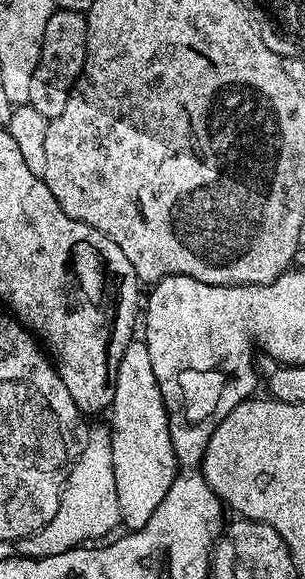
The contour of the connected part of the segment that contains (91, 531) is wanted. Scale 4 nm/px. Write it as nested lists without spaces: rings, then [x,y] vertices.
[[[94,423],[90,427],[87,442],[83,446],[83,454],[79,454],[61,492],[59,510],[55,510],[55,518],[51,518],[51,522],[47,522],[47,526],[43,526],[35,534],[16,541],[16,555],[31,556],[34,560],[47,558],[51,554],[63,554],[72,548],[100,541],[105,538],[100,536],[118,531],[116,528],[121,524],[121,515],[119,494],[115,494],[115,466],[111,462],[112,437],[108,423],[97,425]]]

